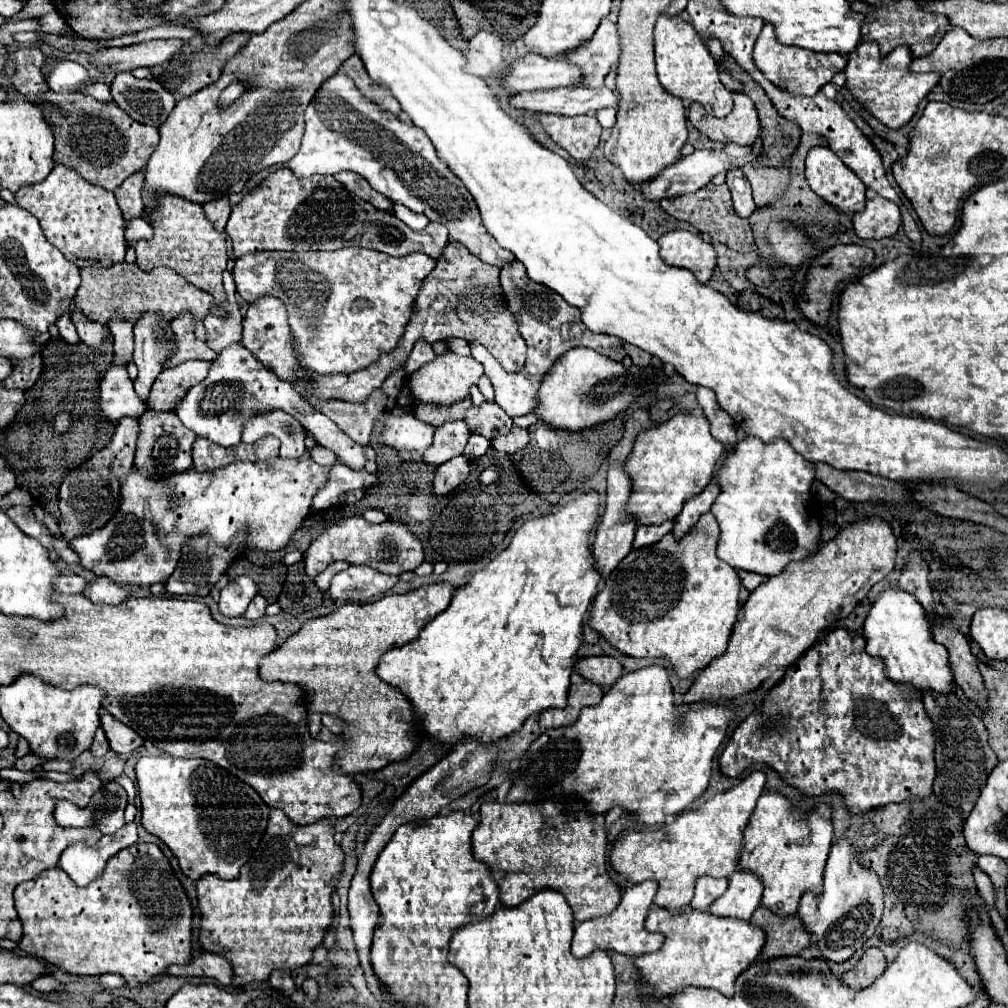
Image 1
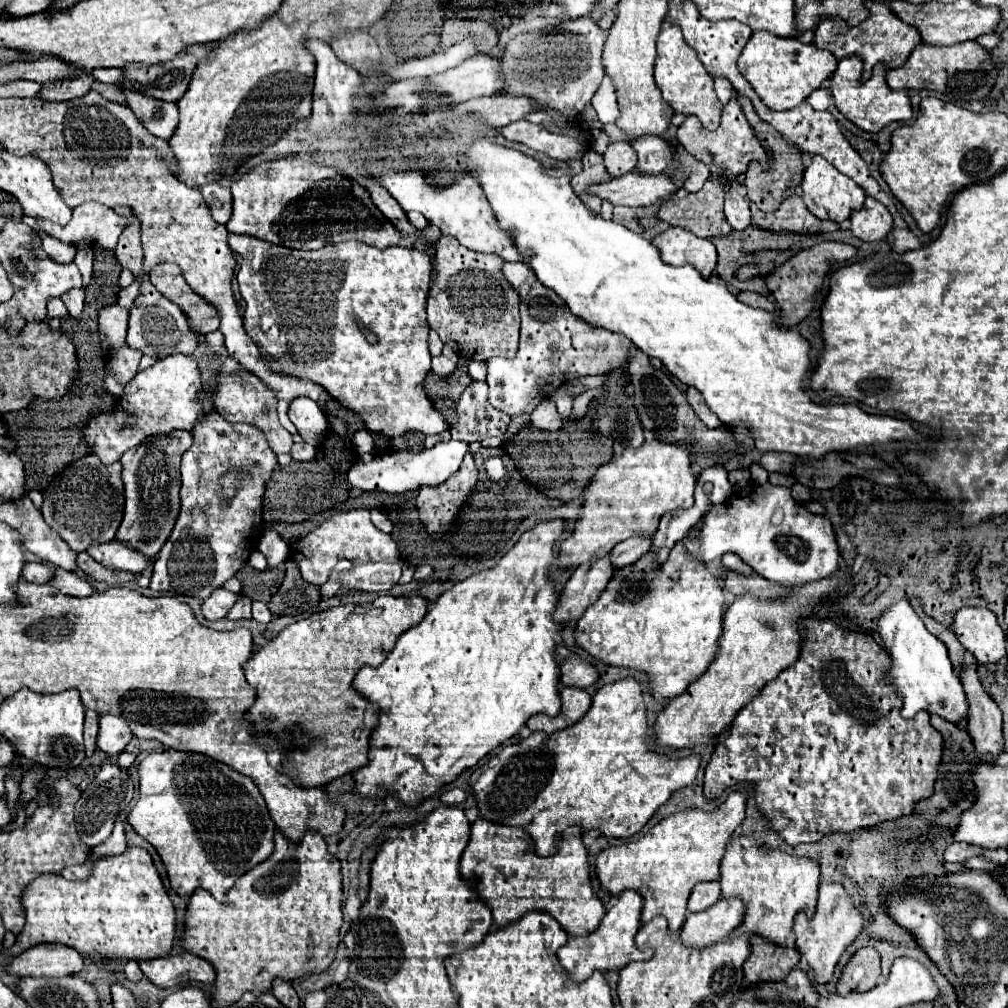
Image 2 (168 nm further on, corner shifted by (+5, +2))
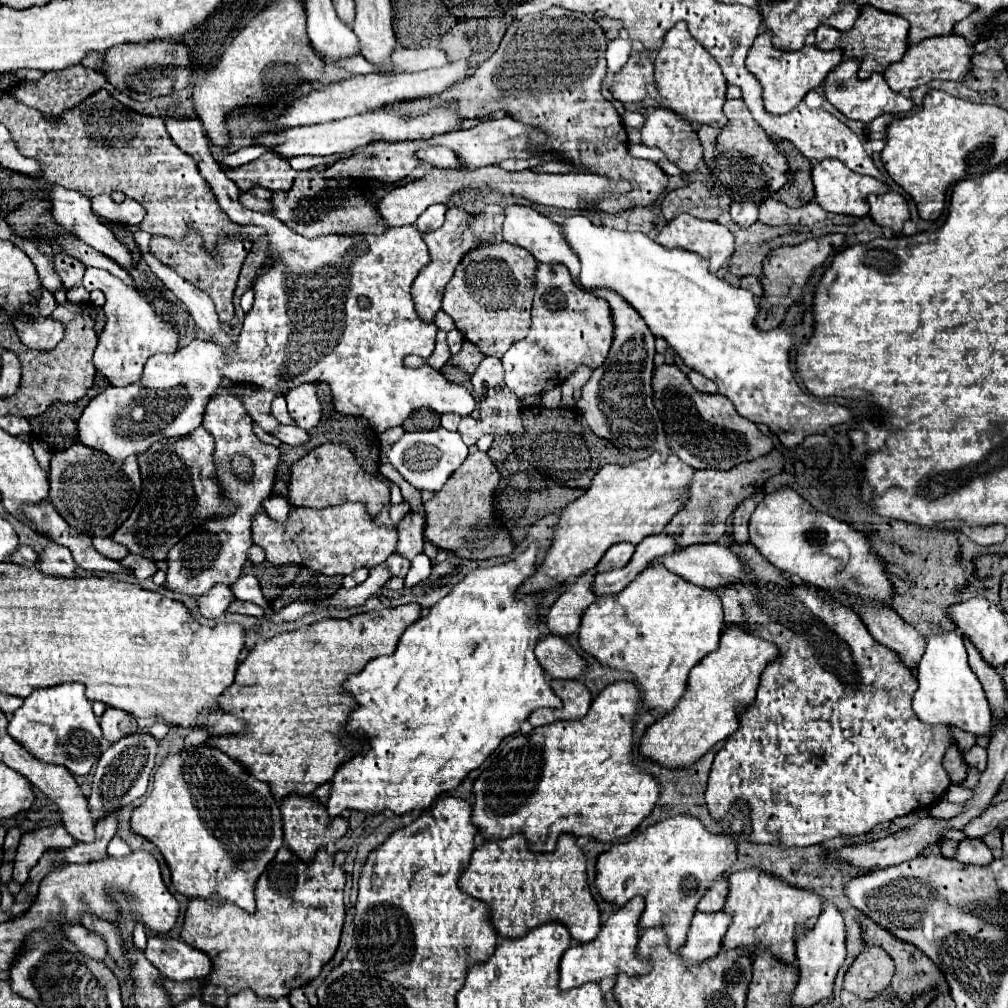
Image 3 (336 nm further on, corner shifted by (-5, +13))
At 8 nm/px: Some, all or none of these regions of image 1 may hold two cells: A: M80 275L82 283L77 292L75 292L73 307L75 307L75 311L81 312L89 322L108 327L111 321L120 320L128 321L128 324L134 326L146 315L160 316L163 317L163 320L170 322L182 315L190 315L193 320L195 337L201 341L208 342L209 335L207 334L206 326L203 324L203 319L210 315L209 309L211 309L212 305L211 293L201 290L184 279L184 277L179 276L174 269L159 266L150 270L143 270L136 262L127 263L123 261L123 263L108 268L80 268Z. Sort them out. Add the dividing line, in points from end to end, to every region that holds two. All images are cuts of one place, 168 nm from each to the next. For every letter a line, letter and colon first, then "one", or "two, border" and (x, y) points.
A: one

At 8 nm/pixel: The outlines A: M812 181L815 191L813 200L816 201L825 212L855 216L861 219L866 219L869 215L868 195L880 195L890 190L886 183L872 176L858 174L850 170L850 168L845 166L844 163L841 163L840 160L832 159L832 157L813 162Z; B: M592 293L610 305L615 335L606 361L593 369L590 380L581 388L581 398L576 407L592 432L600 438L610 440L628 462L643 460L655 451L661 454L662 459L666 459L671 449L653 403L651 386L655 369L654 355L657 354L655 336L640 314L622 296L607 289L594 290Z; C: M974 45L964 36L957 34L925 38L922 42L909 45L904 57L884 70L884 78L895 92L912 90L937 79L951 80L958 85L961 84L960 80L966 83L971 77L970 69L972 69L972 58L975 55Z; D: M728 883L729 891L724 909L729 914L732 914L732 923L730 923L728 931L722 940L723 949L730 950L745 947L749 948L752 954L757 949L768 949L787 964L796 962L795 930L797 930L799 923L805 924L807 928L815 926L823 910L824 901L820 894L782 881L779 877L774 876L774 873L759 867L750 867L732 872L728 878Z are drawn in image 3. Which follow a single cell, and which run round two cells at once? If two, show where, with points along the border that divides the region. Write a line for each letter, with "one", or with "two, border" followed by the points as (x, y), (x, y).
A: one
B: one
C: one
D: one

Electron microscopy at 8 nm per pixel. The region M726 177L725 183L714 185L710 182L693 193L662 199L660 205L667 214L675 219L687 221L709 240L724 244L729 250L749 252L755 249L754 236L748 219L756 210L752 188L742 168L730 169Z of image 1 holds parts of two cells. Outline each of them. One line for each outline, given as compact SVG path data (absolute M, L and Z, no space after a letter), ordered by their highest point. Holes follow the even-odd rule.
M742 168L730 169L726 173L726 184L728 186L733 207L740 217L749 218L756 210L756 206L752 197L752 188L747 180L747 176L743 173Z
M710 182L693 193L662 199L660 205L673 218L687 221L698 229L701 235L724 244L729 250L743 253L755 249L749 219L737 215L726 182L720 185Z

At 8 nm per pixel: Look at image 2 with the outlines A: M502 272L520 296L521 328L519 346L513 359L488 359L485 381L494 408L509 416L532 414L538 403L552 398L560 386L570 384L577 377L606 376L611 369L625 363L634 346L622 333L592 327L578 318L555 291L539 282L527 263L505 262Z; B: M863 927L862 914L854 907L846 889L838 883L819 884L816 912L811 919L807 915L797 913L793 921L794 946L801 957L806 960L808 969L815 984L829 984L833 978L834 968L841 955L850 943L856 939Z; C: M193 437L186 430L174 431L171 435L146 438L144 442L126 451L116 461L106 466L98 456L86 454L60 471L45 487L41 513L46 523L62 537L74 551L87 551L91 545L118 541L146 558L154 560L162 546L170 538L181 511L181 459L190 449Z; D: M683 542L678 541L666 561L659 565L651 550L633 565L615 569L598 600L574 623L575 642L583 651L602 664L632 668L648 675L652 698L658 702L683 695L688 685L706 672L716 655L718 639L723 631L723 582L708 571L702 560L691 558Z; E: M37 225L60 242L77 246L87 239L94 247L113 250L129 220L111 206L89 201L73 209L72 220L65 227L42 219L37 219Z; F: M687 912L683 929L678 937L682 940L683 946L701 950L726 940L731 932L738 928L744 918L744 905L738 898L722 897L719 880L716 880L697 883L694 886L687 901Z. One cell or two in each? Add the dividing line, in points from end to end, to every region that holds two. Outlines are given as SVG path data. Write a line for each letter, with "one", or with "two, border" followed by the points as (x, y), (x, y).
A: one
B: one
C: two, border (119, 462), (122, 466), (124, 508), (114, 539)
D: one
E: one
F: two, border (721, 896), (712, 906), (698, 912), (690, 911), (688, 913)

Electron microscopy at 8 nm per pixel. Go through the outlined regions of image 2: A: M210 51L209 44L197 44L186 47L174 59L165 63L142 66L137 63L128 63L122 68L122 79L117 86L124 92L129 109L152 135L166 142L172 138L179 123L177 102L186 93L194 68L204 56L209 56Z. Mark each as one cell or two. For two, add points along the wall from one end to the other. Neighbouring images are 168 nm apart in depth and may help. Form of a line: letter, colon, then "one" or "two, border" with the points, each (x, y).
A: two, border (124, 92), (131, 90), (146, 97), (176, 103)

